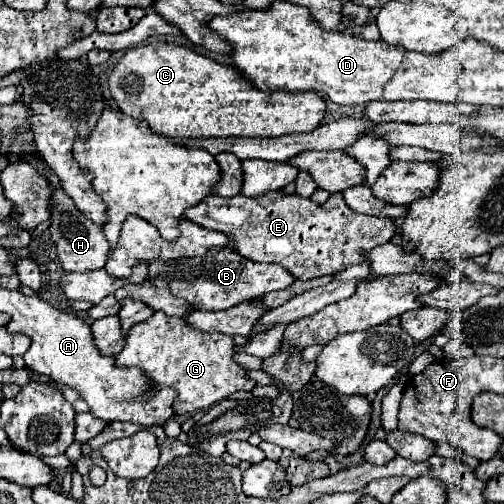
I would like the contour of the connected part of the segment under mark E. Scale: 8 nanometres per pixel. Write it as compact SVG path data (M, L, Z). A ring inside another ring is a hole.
M268 192L258 200L210 194L194 208L188 208L184 218L208 230L226 234L232 240L232 248L244 258L280 264L298 280L336 274L352 264L360 264L360 250L386 244L394 236L394 222L390 218L358 214L346 206L342 194L332 194L322 206L316 206L310 198L300 198L296 194L286 196L282 192Z

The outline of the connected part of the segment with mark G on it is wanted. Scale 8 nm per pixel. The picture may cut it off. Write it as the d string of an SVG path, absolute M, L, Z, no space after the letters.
M154 312L148 320L130 328L126 334L126 344L114 360L116 364L140 368L150 378L152 388L174 388L178 394L174 400L174 414L182 416L194 414L196 410L206 410L238 390L254 388L254 382L246 378L246 370L236 364L232 356L232 336L200 332L184 324L182 318L168 318L164 312Z

